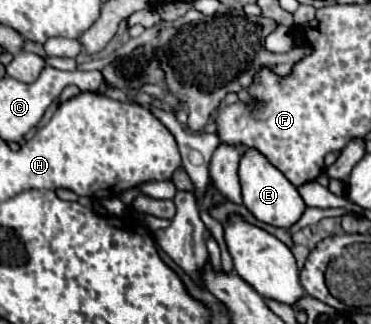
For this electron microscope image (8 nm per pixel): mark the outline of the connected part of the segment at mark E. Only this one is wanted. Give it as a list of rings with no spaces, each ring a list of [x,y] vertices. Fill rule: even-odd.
[[[253,148],[243,152],[241,156],[239,178],[241,178],[241,190],[243,190],[243,204],[259,222],[289,230],[303,216],[307,206],[299,196],[297,188],[275,166],[267,164],[267,158],[259,156],[259,152],[255,152]]]

